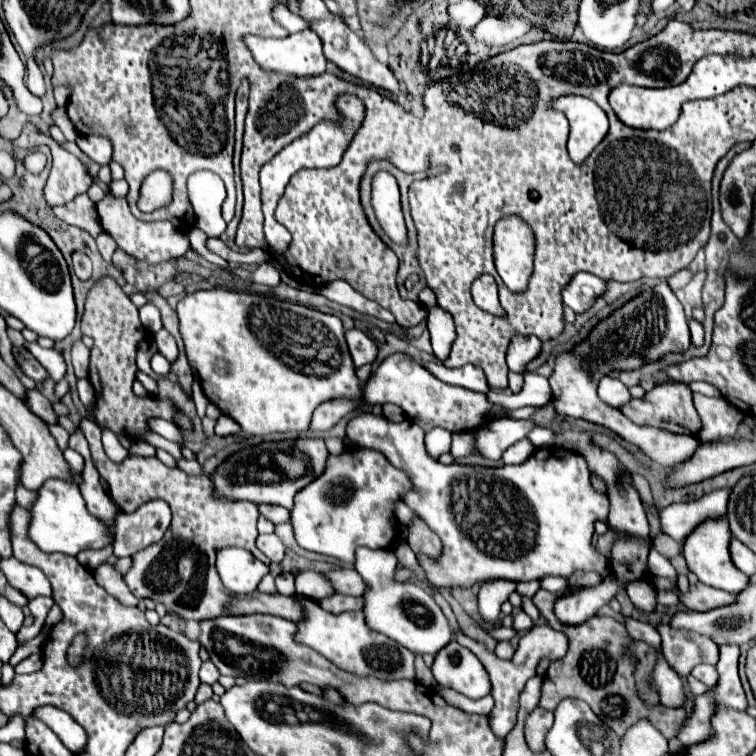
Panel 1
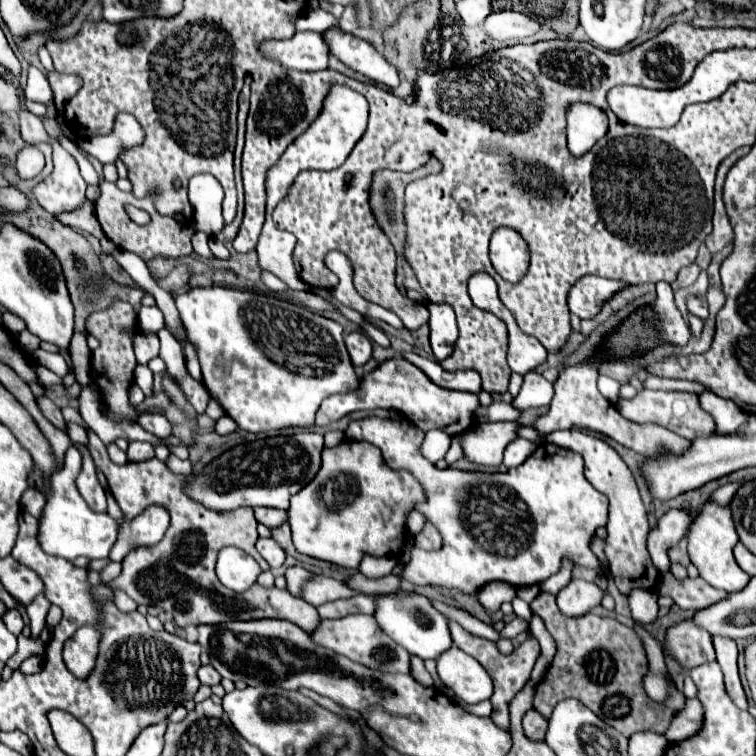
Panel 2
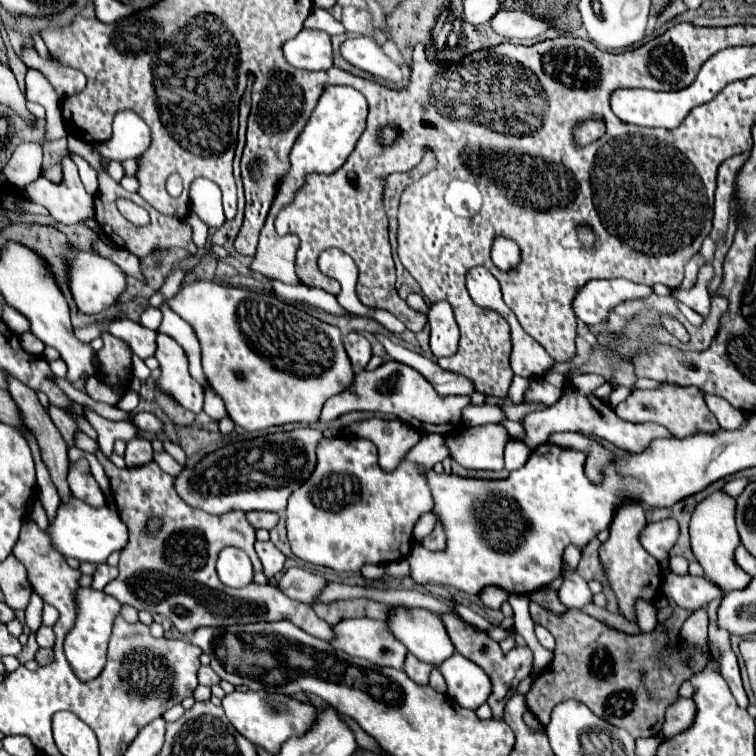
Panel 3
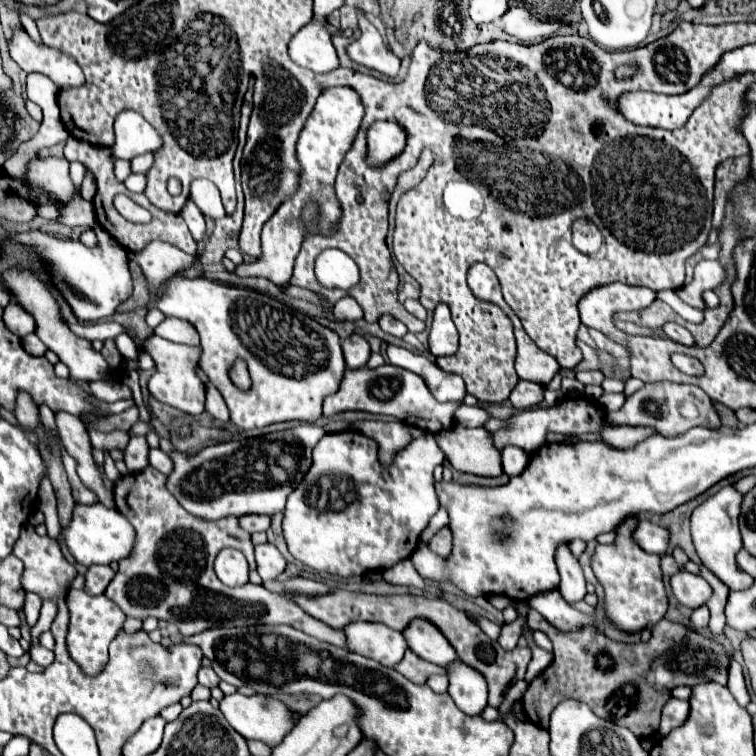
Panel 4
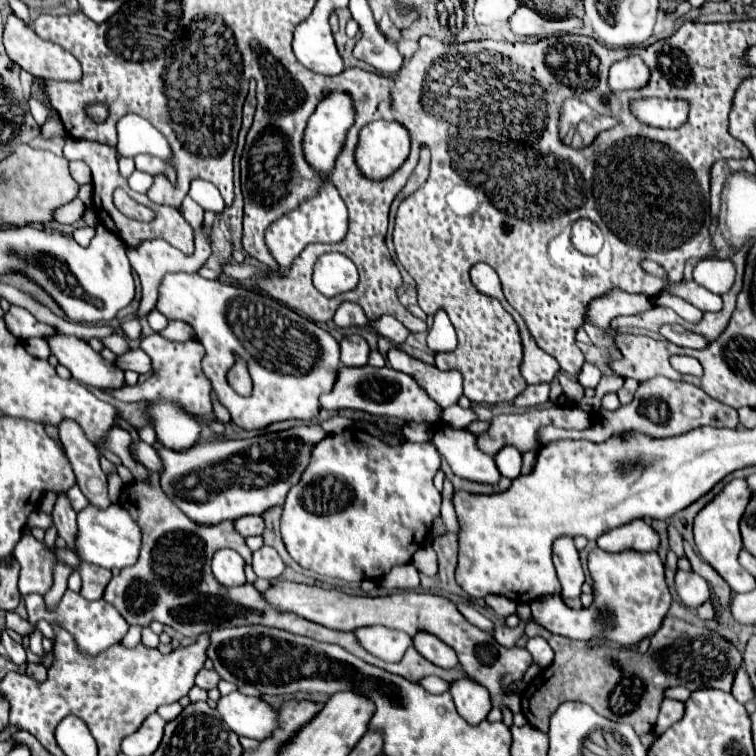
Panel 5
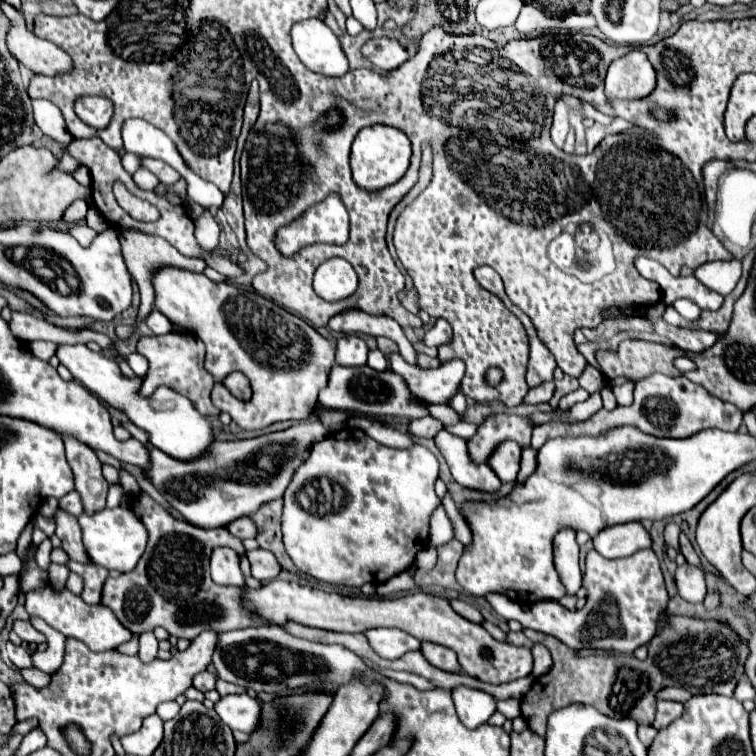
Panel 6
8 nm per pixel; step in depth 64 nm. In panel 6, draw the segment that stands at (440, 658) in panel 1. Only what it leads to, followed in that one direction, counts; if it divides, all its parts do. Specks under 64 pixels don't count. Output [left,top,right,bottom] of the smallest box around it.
[452,686,496,728]

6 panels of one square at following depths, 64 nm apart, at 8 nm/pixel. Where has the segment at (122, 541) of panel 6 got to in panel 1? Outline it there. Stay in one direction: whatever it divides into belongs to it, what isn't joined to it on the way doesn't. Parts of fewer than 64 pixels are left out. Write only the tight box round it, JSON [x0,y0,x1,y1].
[28,448,110,556]

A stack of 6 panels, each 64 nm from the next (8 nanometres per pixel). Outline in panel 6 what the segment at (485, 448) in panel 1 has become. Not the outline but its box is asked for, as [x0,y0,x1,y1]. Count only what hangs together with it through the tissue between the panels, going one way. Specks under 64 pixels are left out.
[434,430,500,492]

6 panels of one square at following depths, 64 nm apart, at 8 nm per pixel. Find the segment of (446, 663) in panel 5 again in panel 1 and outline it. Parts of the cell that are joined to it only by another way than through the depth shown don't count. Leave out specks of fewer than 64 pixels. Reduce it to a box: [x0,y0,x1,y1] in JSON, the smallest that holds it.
[354,548,452,654]

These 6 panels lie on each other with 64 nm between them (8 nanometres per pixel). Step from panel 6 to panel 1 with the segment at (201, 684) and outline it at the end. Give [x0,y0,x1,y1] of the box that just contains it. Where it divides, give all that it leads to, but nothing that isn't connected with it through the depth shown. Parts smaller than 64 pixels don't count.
[200,660,220,684]

